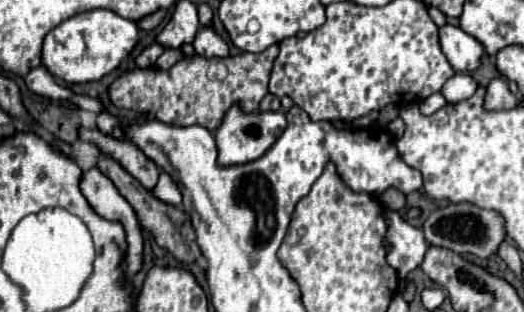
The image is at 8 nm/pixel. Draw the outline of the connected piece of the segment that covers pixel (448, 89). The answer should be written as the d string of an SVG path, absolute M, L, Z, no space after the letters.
M456 73L452 79L446 81L446 85L442 89L442 95L446 97L448 103L458 103L458 101L464 101L464 99L470 99L474 95L476 87L478 85L470 75Z

